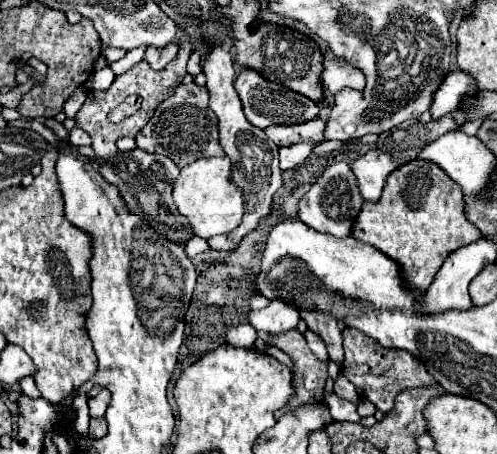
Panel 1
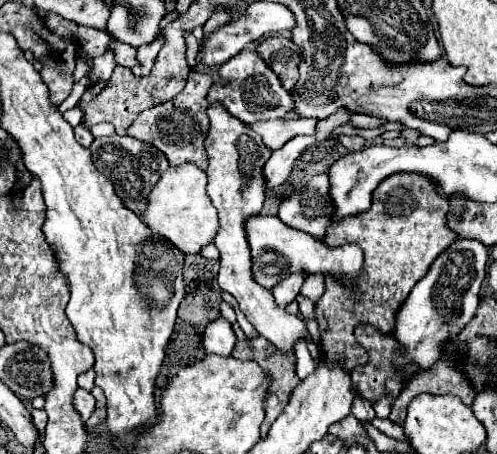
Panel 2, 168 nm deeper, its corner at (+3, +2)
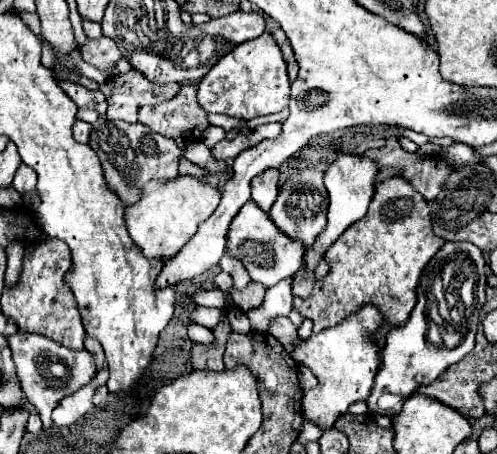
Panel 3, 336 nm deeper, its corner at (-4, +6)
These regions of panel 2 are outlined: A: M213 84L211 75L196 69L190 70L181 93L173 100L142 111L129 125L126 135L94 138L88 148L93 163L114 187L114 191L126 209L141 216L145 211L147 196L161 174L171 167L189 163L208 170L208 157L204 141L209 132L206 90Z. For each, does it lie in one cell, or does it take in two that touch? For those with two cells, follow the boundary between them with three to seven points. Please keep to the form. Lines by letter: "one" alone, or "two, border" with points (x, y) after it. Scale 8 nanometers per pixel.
A: two, border (126, 135), (128, 134), (156, 147), (163, 153), (169, 165)

